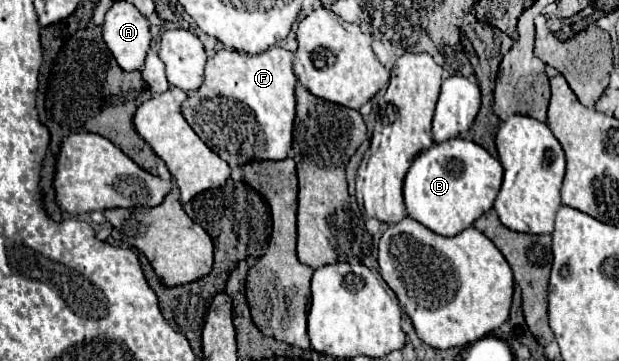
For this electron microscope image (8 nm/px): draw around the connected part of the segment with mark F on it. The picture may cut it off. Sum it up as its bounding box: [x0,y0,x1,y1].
[183,47,295,167]

